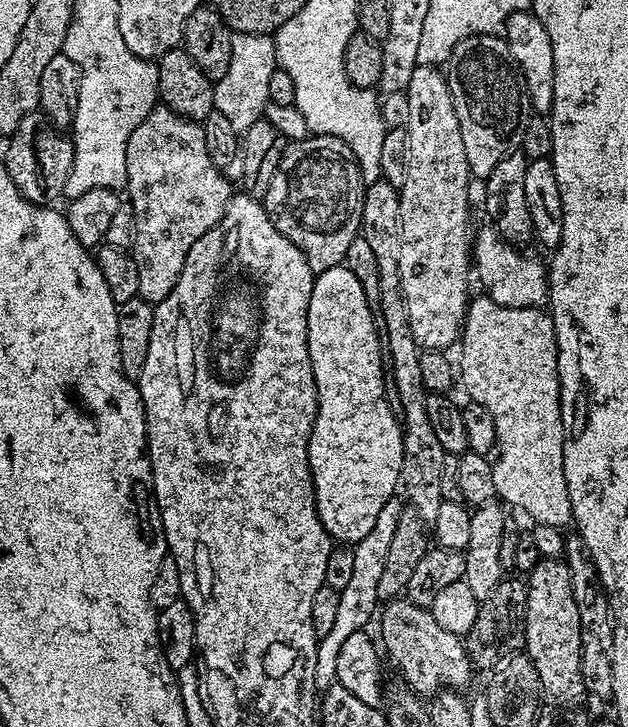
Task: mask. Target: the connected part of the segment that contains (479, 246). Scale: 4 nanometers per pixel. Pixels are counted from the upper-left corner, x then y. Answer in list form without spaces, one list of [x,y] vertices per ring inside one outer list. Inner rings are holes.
[[[491,226],[475,229],[474,241],[470,246],[470,258],[474,263],[474,276],[480,279],[483,295],[489,296],[494,302],[498,302],[507,308],[540,308],[548,302],[548,274],[545,265],[539,264],[532,256],[527,256],[527,251],[513,246]]]

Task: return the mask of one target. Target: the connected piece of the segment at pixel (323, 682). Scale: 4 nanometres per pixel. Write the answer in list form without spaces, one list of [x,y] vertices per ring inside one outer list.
[[[393,498],[388,500],[382,506],[382,511],[378,514],[378,519],[374,522],[370,534],[366,534],[366,538],[362,538],[354,545],[354,571],[350,577],[350,582],[346,586],[346,590],[340,592],[338,598],[338,615],[334,617],[334,630],[330,630],[330,634],[319,637],[316,646],[316,665],[314,666],[314,682],[317,689],[323,690],[331,684],[336,683],[336,667],[338,666],[338,654],[342,650],[346,638],[350,638],[350,634],[355,632],[365,631],[369,626],[368,623],[373,623],[374,617],[378,612],[378,582],[382,578],[382,566],[386,566],[386,553],[390,550],[390,542],[394,538],[394,530],[398,527],[398,518],[402,511],[402,504],[399,504],[399,499]]]

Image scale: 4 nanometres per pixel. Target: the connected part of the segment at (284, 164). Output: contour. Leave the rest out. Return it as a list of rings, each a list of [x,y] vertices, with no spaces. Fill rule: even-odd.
[[[312,134],[307,140],[298,140],[285,147],[284,157],[262,203],[272,217],[273,226],[302,250],[314,274],[341,267],[350,242],[361,231],[361,201],[356,184],[356,159],[346,142],[333,136]],[[292,220],[304,220],[304,224],[292,224]]]

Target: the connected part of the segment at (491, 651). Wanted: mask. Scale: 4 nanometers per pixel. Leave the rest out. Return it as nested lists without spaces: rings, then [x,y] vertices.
[[[523,579],[501,580],[485,600],[480,601],[478,618],[474,618],[474,626],[470,626],[467,636],[463,637],[464,649],[468,651],[468,659],[473,669],[501,668],[512,656],[521,655],[524,648],[524,623],[528,609],[528,586]]]

